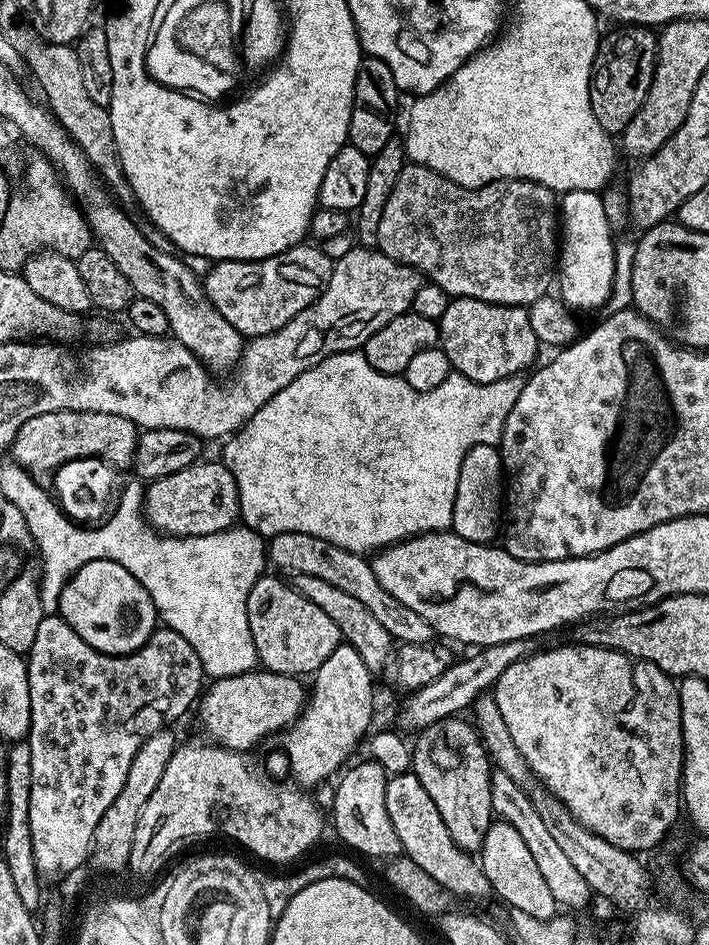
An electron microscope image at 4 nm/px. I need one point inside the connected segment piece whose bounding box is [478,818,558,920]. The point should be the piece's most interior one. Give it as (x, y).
(509, 867)

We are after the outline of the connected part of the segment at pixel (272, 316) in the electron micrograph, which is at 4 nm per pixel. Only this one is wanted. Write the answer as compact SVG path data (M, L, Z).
M301 242L295 248L265 260L217 260L202 278L206 298L210 298L214 310L218 310L218 314L222 314L222 318L226 318L226 322L230 322L230 326L234 326L234 330L244 337L269 336L274 330L286 326L294 314L302 314L302 310L306 310L306 306L310 306L319 298L322 290L326 290L334 260L320 248L323 247Z

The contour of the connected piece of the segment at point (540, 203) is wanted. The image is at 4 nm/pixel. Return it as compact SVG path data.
M408 162L405 163L402 174L398 174L398 182L394 182L394 190L390 190L390 198L386 198L386 206L382 210L382 222L378 222L376 242L379 251L385 252L399 264L410 266L415 272L419 272L421 277L427 278L442 290L446 290L449 298L465 296L491 304L523 308L538 302L538 298L549 295L551 288L548 287L551 284L553 287L554 284L554 273L558 268L558 196L557 193L533 180L495 180L481 188L463 188L450 182L450 178L446 178L426 166Z

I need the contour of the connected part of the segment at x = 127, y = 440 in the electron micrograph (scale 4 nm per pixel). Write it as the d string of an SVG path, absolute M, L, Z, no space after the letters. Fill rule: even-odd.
M51 412L38 414L30 422L22 422L10 449L10 456L20 467L25 468L35 480L47 481L58 462L70 458L101 456L117 469L131 469L136 453L138 429L130 418L101 412Z

